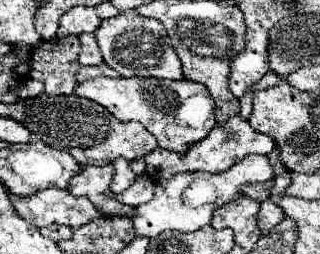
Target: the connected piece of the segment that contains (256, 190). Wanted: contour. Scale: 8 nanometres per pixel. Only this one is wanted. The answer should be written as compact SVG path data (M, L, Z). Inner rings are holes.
M272 177L270 181L266 181L266 183L254 183L254 185L246 185L246 187L242 189L242 193L244 193L244 195L248 195L248 197L252 197L252 199L256 199L256 201L264 201L272 185L274 185L274 177Z

